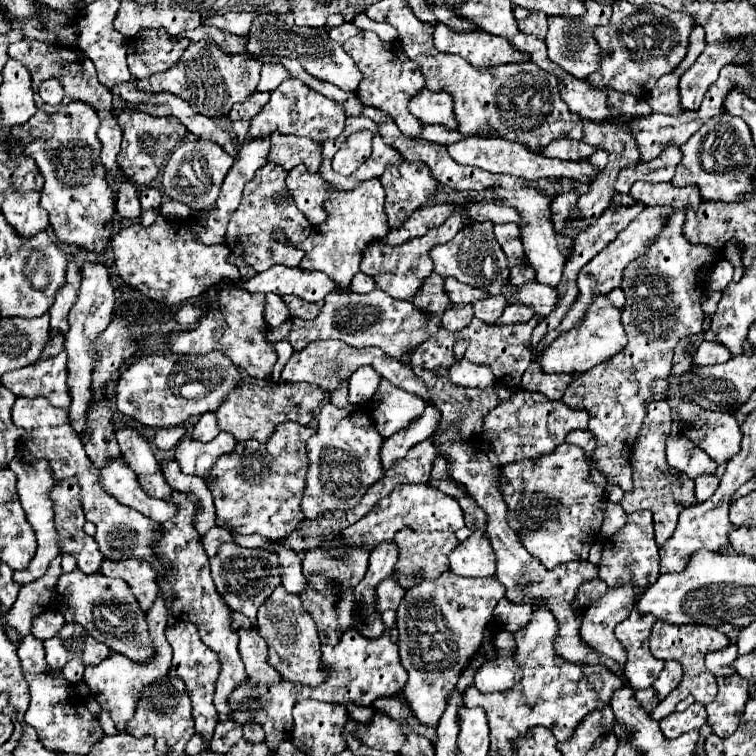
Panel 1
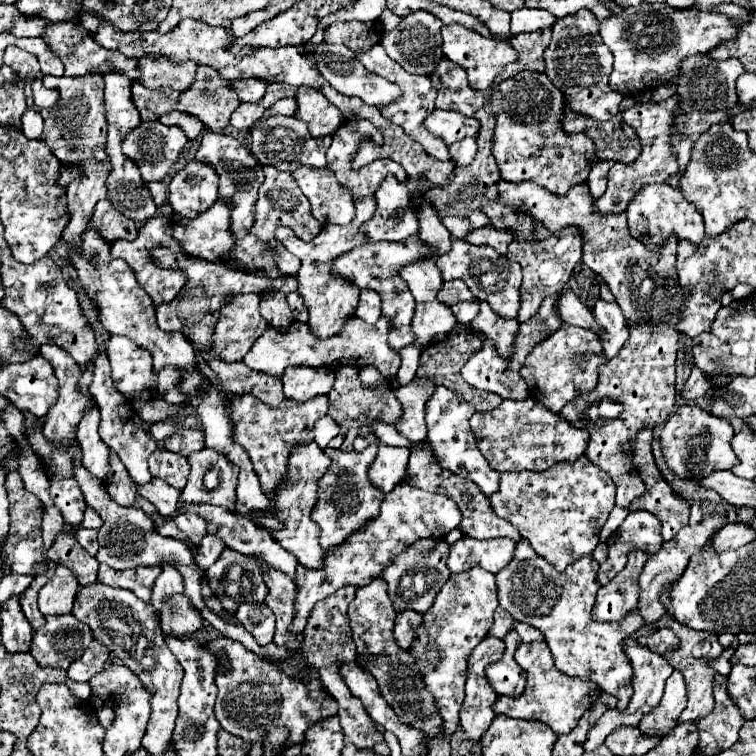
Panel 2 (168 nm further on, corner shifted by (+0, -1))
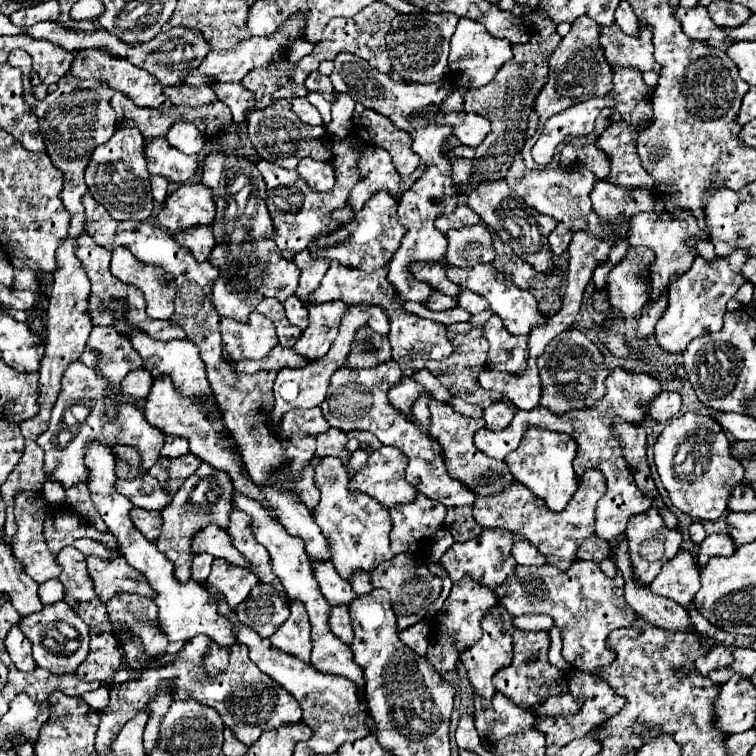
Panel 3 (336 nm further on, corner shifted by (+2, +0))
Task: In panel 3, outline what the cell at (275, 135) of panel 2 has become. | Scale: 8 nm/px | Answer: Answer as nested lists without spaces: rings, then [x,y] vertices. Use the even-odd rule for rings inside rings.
[[[275,100],[271,106],[263,110],[253,110],[247,118],[247,130],[249,140],[255,146],[257,154],[273,162],[281,168],[295,170],[297,164],[303,158],[315,158],[315,160],[329,160],[331,148],[333,148],[333,136],[323,126],[309,126],[299,120],[299,116],[291,110],[291,104],[287,100]]]

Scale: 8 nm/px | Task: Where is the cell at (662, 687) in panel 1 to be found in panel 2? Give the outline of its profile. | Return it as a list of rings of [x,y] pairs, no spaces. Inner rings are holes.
[[[673,671],[673,675],[665,683],[665,693],[661,697],[661,703],[641,719],[641,731],[649,735],[667,735],[675,725],[679,713],[687,705],[687,689],[683,675],[679,671]]]

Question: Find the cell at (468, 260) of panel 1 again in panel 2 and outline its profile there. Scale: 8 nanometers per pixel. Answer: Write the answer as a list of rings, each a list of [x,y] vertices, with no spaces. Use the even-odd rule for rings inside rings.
[[[453,239],[451,251],[447,255],[441,255],[437,259],[437,267],[443,275],[443,279],[463,279],[467,287],[477,295],[477,299],[487,301],[493,311],[497,311],[501,317],[517,317],[519,307],[519,285],[521,285],[521,267],[517,263],[509,263],[505,255],[497,255],[493,247],[475,247],[471,243],[465,243],[465,239]]]

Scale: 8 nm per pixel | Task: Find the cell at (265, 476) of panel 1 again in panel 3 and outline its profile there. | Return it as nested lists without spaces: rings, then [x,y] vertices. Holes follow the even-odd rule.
[[[317,562],[313,566],[313,570],[315,570],[315,578],[321,586],[321,592],[331,606],[349,606],[357,598],[351,584],[347,580],[339,578],[339,574],[331,566],[331,562]]]

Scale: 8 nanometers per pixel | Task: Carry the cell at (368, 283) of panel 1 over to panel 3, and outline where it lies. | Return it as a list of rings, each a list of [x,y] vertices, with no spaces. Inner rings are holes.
[[[369,306],[369,310],[371,310],[369,328],[375,330],[377,334],[387,336],[387,334],[389,334],[389,318],[387,318],[387,314],[385,314],[379,306]]]

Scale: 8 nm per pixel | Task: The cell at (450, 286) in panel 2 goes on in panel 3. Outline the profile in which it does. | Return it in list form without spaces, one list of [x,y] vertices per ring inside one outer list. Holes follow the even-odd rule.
[[[431,292],[431,298],[427,298],[427,304],[425,304],[429,310],[449,310],[453,306],[457,306],[457,298],[449,298],[445,294],[439,294],[439,292]]]

